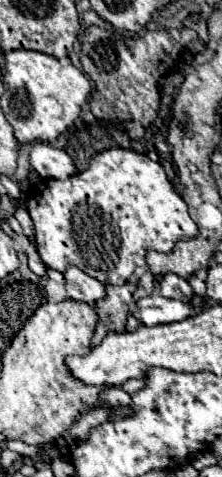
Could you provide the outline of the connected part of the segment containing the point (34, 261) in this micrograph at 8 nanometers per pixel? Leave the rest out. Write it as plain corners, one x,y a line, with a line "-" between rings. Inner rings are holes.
29,244
29,248
27,248
27,256
29,256
29,268
37,276
45,276
45,264
41,262
41,258
39,258
39,254
37,254
37,250
35,250
33,244

